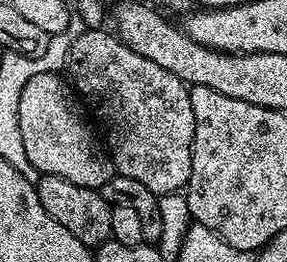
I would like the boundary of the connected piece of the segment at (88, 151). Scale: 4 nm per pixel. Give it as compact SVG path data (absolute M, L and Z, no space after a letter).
M39 73L22 87L22 99L18 99L22 147L26 147L30 163L41 175L58 175L58 179L70 179L70 183L78 183L78 187L99 191L102 183L114 176L112 159L107 148L96 142L91 127L84 122L81 102L61 77L56 73Z

